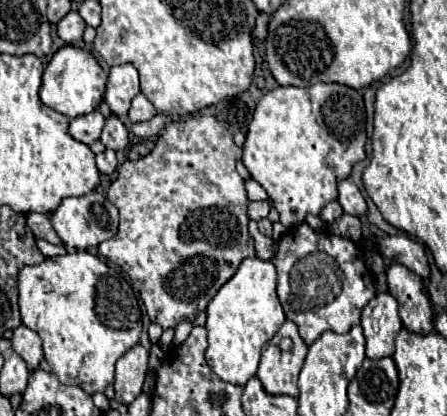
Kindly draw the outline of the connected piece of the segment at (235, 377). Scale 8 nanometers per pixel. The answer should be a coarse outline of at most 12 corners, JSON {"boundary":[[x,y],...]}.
{"boundary":[[245,258],[207,306],[207,364],[245,386],[285,314]]}

